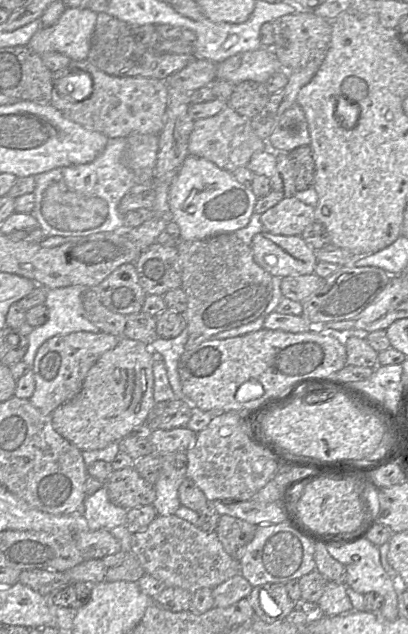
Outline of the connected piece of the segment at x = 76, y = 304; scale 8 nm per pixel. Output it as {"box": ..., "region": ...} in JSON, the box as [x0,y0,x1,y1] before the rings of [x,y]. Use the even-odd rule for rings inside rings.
{"box":[23,286,100,367],"region":[[[68,286],[56,289],[47,289],[47,298],[45,306],[48,310],[47,321],[38,327],[34,327],[33,331],[28,335],[28,350],[23,357],[23,361],[32,367],[36,353],[39,347],[48,339],[54,336],[63,336],[73,332],[91,332],[98,333],[100,330],[91,323],[85,316],[82,304],[83,293],[88,289],[83,286]]]}

